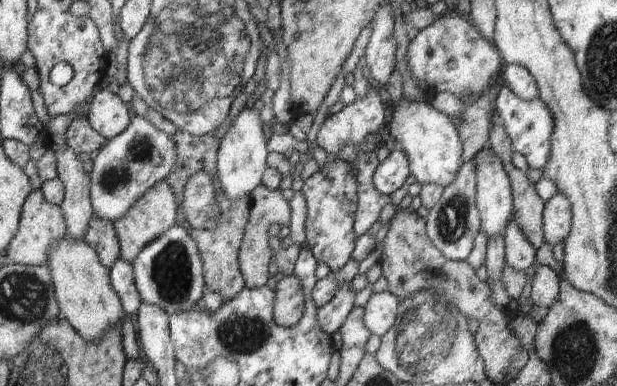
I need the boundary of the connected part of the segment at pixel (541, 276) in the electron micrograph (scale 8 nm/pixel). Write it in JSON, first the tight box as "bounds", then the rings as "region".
{"bounds":[531,265,559,307],"region":[[[537,265],[531,281],[531,303],[534,307],[551,307],[558,300],[559,275],[549,266]]]}

